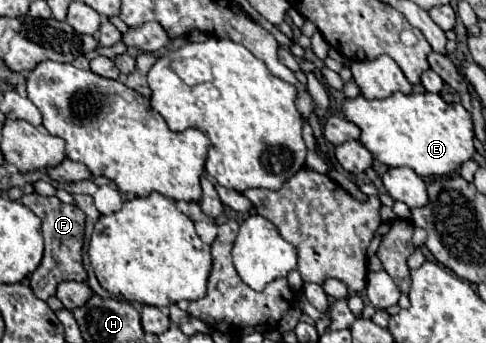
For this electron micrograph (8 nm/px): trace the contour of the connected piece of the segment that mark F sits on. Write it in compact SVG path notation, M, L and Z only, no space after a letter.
M38 193L22 195L20 199L42 219L44 237L44 257L38 269L30 277L30 287L34 295L42 301L56 293L56 287L64 281L84 281L86 269L82 265L82 241L84 241L84 213L76 205L62 203L58 197L42 197Z

